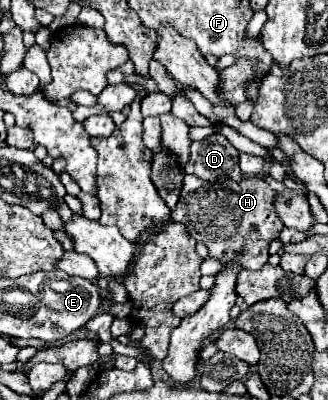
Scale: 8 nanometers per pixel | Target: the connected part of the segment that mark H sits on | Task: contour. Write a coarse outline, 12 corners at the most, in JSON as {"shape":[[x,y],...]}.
{"shape":[[186,176],[172,220],[260,270],[284,224],[262,176]]}

